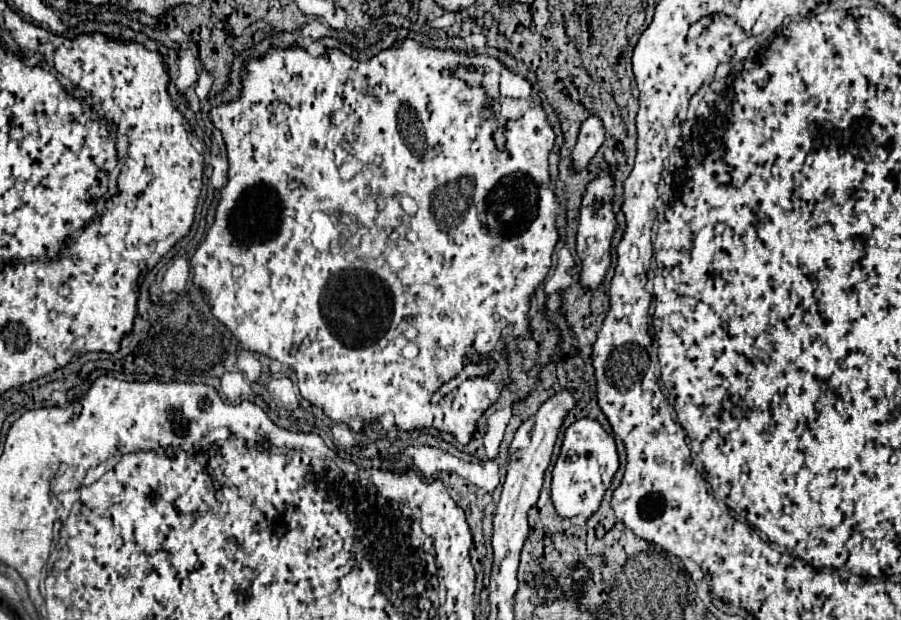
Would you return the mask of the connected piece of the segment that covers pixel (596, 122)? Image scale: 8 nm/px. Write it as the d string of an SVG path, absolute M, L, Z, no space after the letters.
M592 114L590 118L586 118L582 122L580 136L578 136L578 144L574 146L574 152L572 152L572 168L574 170L586 168L588 162L598 152L598 148L604 144L604 140L606 140L604 122L600 120L600 116Z

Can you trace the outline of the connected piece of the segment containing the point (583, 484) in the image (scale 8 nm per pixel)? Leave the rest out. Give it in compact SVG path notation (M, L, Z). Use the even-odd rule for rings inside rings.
M592 418L576 420L564 432L562 452L560 452L560 458L552 472L552 502L556 506L556 512L562 518L594 514L598 510L598 506L604 498L604 492L608 490L618 466L620 466L620 462L618 462L614 436L608 434L598 420L592 420Z

